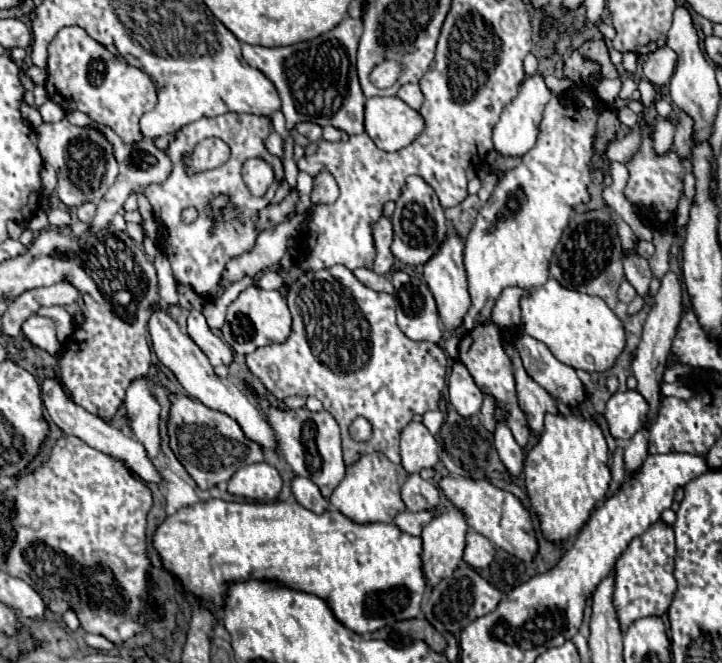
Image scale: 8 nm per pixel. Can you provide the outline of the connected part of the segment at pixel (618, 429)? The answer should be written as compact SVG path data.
M636 390L616 392L608 404L604 418L608 422L608 430L616 440L630 440L646 422L648 404Z

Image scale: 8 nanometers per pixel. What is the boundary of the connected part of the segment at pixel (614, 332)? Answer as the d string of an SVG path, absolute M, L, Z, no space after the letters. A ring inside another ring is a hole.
M552 276L536 290L530 290L520 300L522 330L548 346L548 350L566 366L586 372L608 370L626 344L622 322L598 296L574 292L558 284Z

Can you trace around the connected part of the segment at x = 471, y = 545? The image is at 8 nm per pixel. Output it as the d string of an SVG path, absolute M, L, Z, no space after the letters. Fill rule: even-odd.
M470 530L466 542L468 544L464 550L464 562L468 562L472 568L486 568L494 560L496 548L486 536Z

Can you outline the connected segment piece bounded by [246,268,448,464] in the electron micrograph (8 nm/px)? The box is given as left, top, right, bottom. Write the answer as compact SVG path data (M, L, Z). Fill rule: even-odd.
M326 268L326 270L316 270L316 272L306 272L306 274L300 274L298 280L290 286L290 292L286 296L288 300L288 308L292 312L292 318L294 318L294 324L292 324L292 334L290 338L284 342L284 344L270 344L270 346L264 346L264 348L258 348L256 352L248 354L246 356L246 364L248 364L248 370L260 378L260 382L264 384L264 388L272 394L272 398L280 400L280 398L290 398L290 396L314 396L318 398L322 404L324 404L324 410L330 412L334 416L334 420L338 422L340 430L342 430L342 452L344 452L344 462L346 464L354 464L354 460L358 460L358 456L362 456L362 452L382 452L386 454L392 462L400 462L400 450L398 450L398 438L400 438L400 432L402 428L412 422L412 418L416 414L424 414L424 412L430 412L430 410L438 410L438 402L440 402L440 392L442 388L446 386L446 354L444 350L438 346L438 344L432 344L432 342L414 342L410 338L406 338L406 334L398 328L396 324L396 296L392 294L384 294L384 292L374 292L370 288L366 288L364 284L360 284L356 280L356 276L348 270L348 268ZM356 416L364 416L372 422L372 438L370 442L366 444L358 444L354 442L350 436L348 436L348 426L350 422L356 418Z

